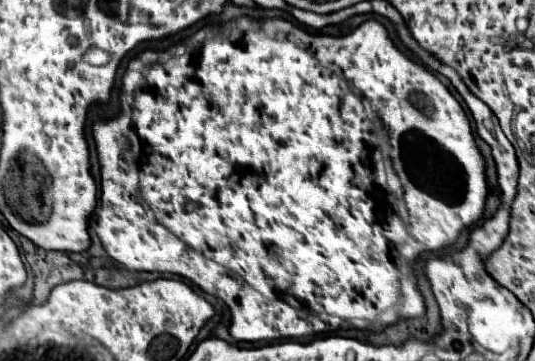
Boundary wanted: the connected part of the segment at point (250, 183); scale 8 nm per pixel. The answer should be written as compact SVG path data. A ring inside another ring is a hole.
M241 17L241 19L237 19L237 21L231 21L231 23L225 23L225 25L213 25L213 27L207 27L207 29L213 29L213 35L207 37L207 39L199 45L197 51L189 51L189 53L185 53L183 57L180 57L180 46L170 46L165 50L146 50L157 53L157 61L169 61L167 61L165 65L163 65L163 63L153 63L151 69L149 69L149 77L147 77L147 79L149 79L149 87L145 87L141 93L135 95L135 107L133 107L133 129L131 129L129 137L131 137L131 149L135 151L135 155L139 157L139 163L141 163L141 181L139 181L139 171L137 171L135 167L129 165L129 163L133 163L133 165L137 163L137 159L131 159L131 157L133 157L131 149L129 149L129 147L123 147L123 141L111 141L111 121L103 121L103 123L99 123L99 125L93 125L93 137L95 137L95 143L97 143L99 163L101 163L101 207L97 209L97 213L95 213L95 221L93 221L93 235L95 235L95 239L101 241L101 245L105 247L105 251L107 251L115 261L123 263L125 267L133 269L133 271L177 273L177 275L181 275L181 277L187 277L187 279L193 281L195 285L199 285L203 291L215 295L215 297L221 299L223 303L227 303L227 307L231 309L231 317L233 317L233 321L231 321L231 329L229 329L229 331L231 331L231 335L233 335L237 341L251 341L251 343L255 343L255 341L265 341L265 343L273 343L273 341L298 340L301 339L301 337L312 336L313 334L317 335L327 331L328 329L328 325L318 318L323 317L323 315L325 315L325 317L333 315L333 317L343 319L347 325L341 321L341 329L347 329L347 327L367 329L367 325L365 325L365 327L363 327L363 323L359 325L357 319L375 319L381 311L389 311L389 309L393 309L395 305L399 307L399 315L401 315L401 317L419 317L419 315L423 315L423 313L425 313L423 297L421 297L421 293L417 291L417 285L415 285L415 273L411 273L413 272L415 259L425 251L440 251L437 249L451 245L451 243L457 239L457 235L461 233L461 229L465 229L467 225L475 223L475 221L483 215L483 205L485 205L485 195L487 195L485 163L483 163L483 157L481 157L481 153L479 153L479 149L477 149L477 145L475 145L475 139L473 139L473 133L471 133L471 127L469 127L469 119L467 119L465 111L461 109L461 105L455 101L455 97L445 89L445 85L443 85L443 83L441 83L441 81L439 81L431 71L427 71L423 65L411 61L405 53L401 53L401 51L393 45L393 41L387 37L387 31L385 31L385 27L383 27L379 21L367 21L367 23L363 23L361 27L357 27L353 33L341 36L313 35L297 25L293 25L291 20L286 19L251 21L251 19L247 19L247 17ZM277 29L285 29L285 35L277 33ZM317 47L321 47L321 55L329 55L329 61L331 61L331 63L329 63L325 57L321 59L321 57L317 55ZM137 193L141 193L141 197L151 205L153 211L149 211L149 205L147 205L147 203L141 203L141 199L139 199ZM205 257L217 261L217 263L223 265L223 267L227 267L229 273L239 275L239 277L241 277L241 279L243 279L247 284L243 283L239 278L233 279L232 276L225 275L225 271L221 271L221 267L217 267L217 263L209 263L209 259L205 259ZM254 289L261 291L265 297L283 297L283 295L291 295L291 297L295 297L293 301L297 301L297 305L303 305L303 307L305 307L305 309L303 309L305 315L311 315L311 317L309 317L309 319L299 319L299 311L297 311L297 307L289 307L289 311L269 311L269 307L261 307L261 303L257 303L257 299L253 299Z

